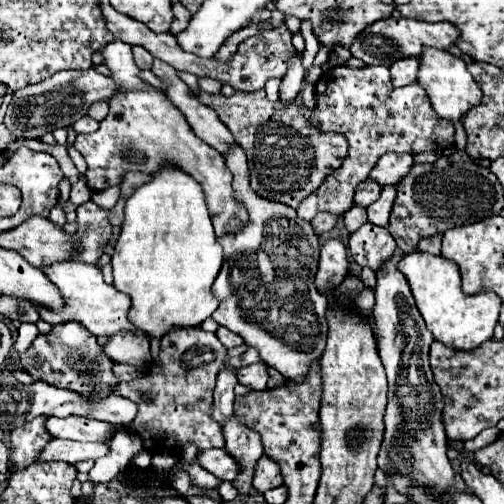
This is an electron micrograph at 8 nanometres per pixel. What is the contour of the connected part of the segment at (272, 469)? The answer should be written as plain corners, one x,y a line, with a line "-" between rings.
261,456
253,474
253,488
263,494
265,490
271,490
281,484
283,484
283,476
281,476
279,466
269,456

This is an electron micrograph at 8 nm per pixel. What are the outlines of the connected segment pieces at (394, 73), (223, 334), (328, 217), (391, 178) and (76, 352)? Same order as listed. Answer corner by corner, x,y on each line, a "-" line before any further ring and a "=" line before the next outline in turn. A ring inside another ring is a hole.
419,58
397,60
391,66
391,82
393,82
393,86
413,84
413,82
417,82
417,72
419,72
=
219,326
219,330
217,330
215,334
217,334
217,338
221,340
221,344
223,344
225,348
235,348
235,346
241,346
241,344
243,344
243,338
241,338
241,336
229,332
229,330
223,328
223,326
=
319,212
313,220
311,220
311,226
317,234
323,234
323,232
329,232
333,226
335,226
337,218
333,214
327,214
327,212
=
385,154
373,168
371,178
379,184
397,184
413,166
411,154
=
77,322
53,326
51,334
45,334
45,336
39,334
33,340
31,348
19,356
19,360
21,360
21,366
33,378
41,378
47,384
57,388
69,388
69,390
77,390
85,394
95,392
95,396
107,396
109,388
113,388
113,384
119,382
111,372
113,362
101,352
97,338
85,326

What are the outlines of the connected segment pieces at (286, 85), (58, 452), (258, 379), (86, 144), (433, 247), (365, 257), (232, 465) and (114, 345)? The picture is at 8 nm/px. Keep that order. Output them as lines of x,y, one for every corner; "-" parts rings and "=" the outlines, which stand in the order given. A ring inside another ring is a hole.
297,54
293,58
293,64
289,64
289,72
281,80
281,90
279,90
281,100
293,100
299,94
303,76
305,76
305,70
303,70
301,60
299,60
299,54
=
53,438
53,444
41,452
41,460
63,460
69,464
83,462
83,460
97,460
109,454
109,444
97,444
97,442
73,442
73,440
61,440
=
257,362
251,366
243,366
237,370
239,384
247,384
253,390
265,390
269,380
269,366
265,362
=
115,38
101,48
101,56
105,58
105,66
109,68
111,78
117,84
117,92
109,98
109,114
101,122
99,130
91,134
77,134
75,140
75,148
83,154
87,162
87,186
91,190
105,190
109,186
117,186
127,170
139,170
149,174
155,172
163,162
173,162
185,172
193,174
193,178
203,186
213,228
219,238
229,234
227,226
231,220
237,220
239,226
249,224
245,204
241,204
241,200
233,196
233,176
229,168
225,168
223,156
193,134
185,116
169,102
169,98
161,90
153,88
141,78
141,68
137,68
133,60
131,46
-
131,150
141,152
145,160
129,160
125,154
=
441,234
421,240
419,250
421,250
421,252
427,252
427,254
433,254
433,256
439,256
439,254
441,254
=
369,222
349,236
349,250
353,260
359,266
373,268
375,272
393,254
393,248
397,248
397,244
389,230
=
211,448
209,452
201,452
201,464
221,480
233,480
241,472
239,462
227,450
=
123,332
121,336
113,336
113,340
107,340
103,346
103,352
119,364
131,364
143,368
151,362
149,352
149,338
145,336
129,336
129,332

